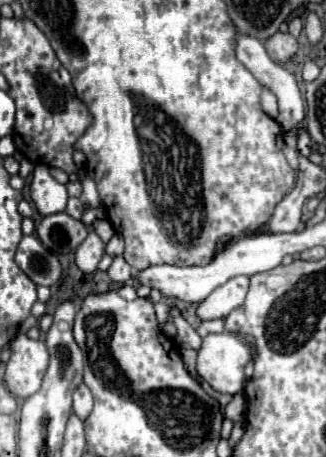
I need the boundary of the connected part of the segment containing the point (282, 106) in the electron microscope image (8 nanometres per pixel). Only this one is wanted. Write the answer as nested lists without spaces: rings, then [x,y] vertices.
[[[237,31],[237,33],[235,33],[235,55],[237,55],[237,59],[257,77],[257,81],[259,81],[263,87],[271,89],[271,91],[277,95],[277,99],[279,99],[277,123],[279,123],[285,131],[289,131],[291,127],[295,127],[297,123],[301,123],[301,121],[305,119],[305,101],[303,101],[303,95],[301,95],[299,87],[297,87],[295,77],[267,55],[267,51],[265,51],[265,47],[263,47],[263,43],[261,43],[259,39]]]

